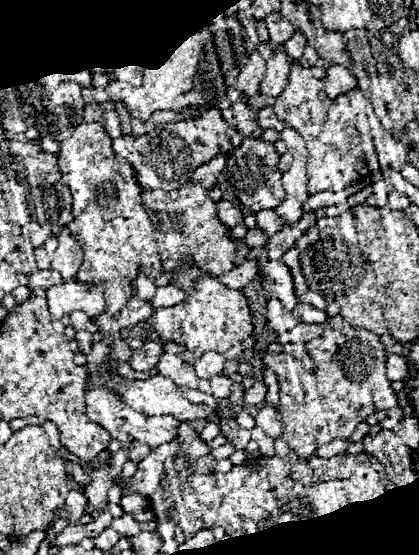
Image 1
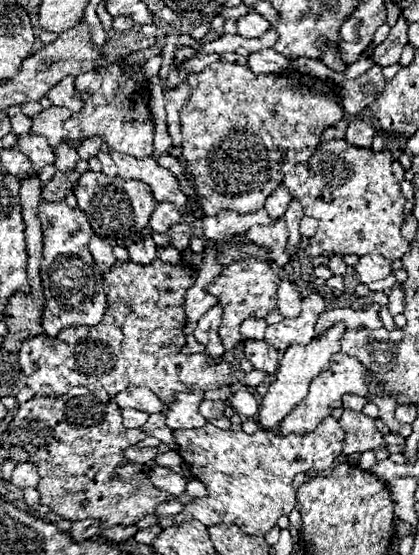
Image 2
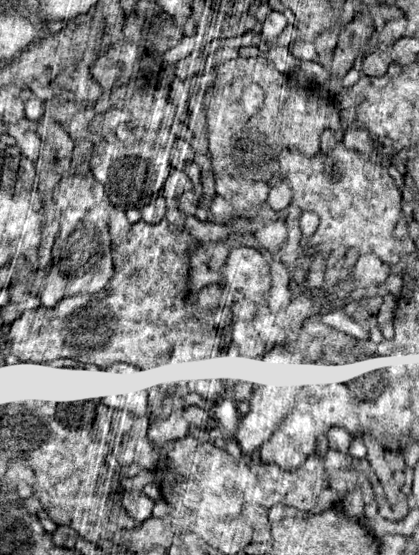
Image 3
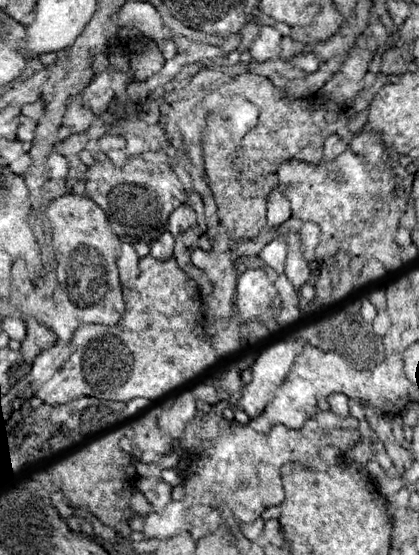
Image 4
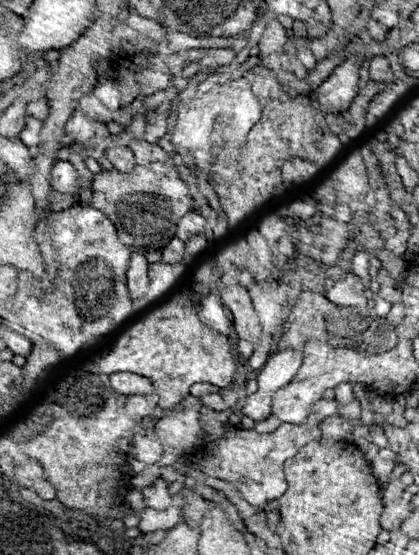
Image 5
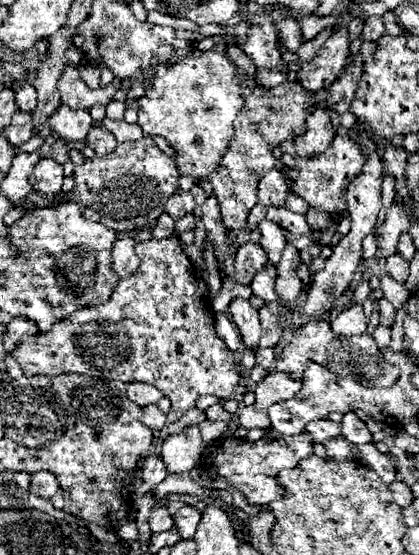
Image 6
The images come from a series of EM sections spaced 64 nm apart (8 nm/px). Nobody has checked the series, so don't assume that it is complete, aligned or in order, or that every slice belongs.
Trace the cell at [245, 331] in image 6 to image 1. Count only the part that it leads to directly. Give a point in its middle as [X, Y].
[144, 360]

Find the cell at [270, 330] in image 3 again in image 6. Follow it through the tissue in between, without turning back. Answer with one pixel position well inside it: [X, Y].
[272, 325]

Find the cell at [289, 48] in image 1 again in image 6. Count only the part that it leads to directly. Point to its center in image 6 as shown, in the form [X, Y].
[20, 130]

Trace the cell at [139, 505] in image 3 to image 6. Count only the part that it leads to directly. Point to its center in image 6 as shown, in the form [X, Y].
[160, 521]

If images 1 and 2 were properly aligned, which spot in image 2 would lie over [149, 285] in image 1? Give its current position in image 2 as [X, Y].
[190, 344]

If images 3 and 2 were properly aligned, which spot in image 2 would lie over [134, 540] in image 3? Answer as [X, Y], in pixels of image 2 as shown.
[170, 514]

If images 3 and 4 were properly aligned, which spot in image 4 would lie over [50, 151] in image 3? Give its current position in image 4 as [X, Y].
[44, 170]

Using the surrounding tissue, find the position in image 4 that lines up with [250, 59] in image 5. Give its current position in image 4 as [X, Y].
[242, 64]

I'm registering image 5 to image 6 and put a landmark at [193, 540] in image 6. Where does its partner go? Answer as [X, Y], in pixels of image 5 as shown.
[196, 524]

